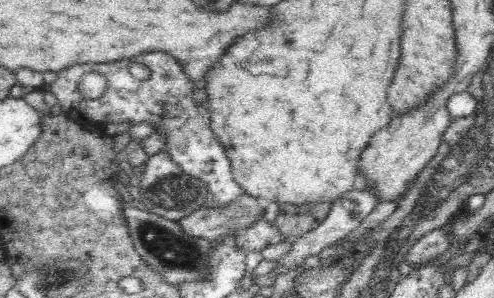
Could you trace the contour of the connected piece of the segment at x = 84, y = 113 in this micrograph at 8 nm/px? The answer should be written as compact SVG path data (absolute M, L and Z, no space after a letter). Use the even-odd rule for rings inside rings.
M148 52L120 62L76 64L61 70L57 74L57 79L49 85L62 112L81 127L91 125L101 130L105 124L131 122L138 125L144 122L151 124L154 131L164 134L166 143L163 152L169 154L182 172L208 184L209 196L204 200L205 208L224 209L242 196L243 189L233 178L226 150L210 128L210 110L196 102L194 81L188 78L184 67L178 64L177 58L172 58L170 54L164 52ZM134 62L150 68L151 74L147 80L138 80L132 76L130 64ZM88 72L102 74L108 81L106 90L100 98L86 99L78 89L80 80Z

